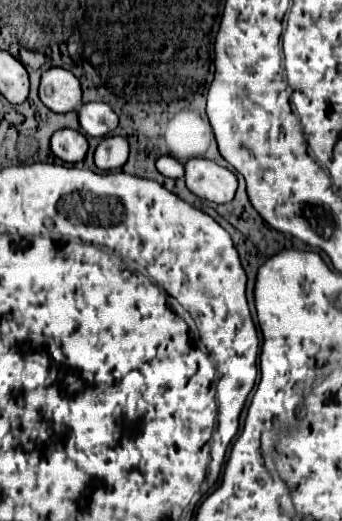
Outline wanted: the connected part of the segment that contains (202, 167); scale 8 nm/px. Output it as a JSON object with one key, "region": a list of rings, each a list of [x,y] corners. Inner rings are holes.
{"region":[[[192,158],[184,164],[184,180],[186,186],[202,200],[210,200],[216,204],[230,202],[234,198],[238,180],[228,170],[218,166],[212,160]]]}

